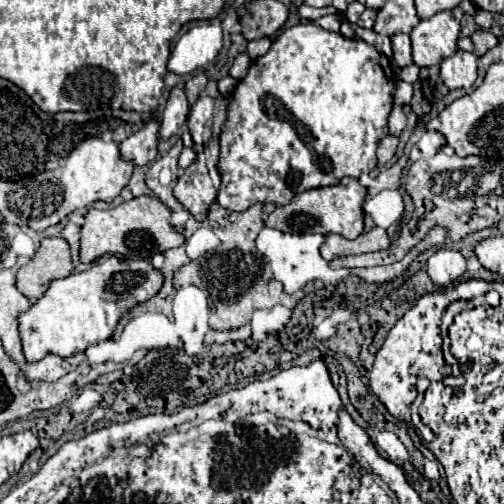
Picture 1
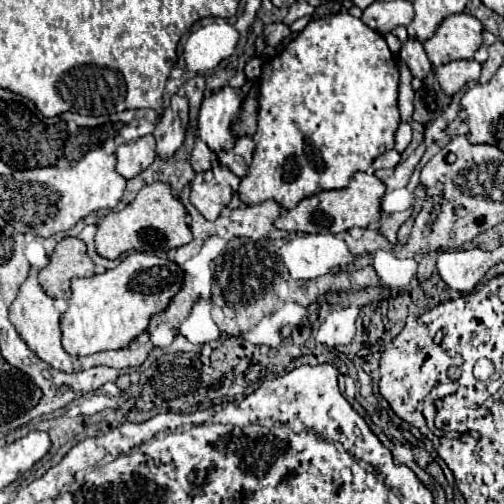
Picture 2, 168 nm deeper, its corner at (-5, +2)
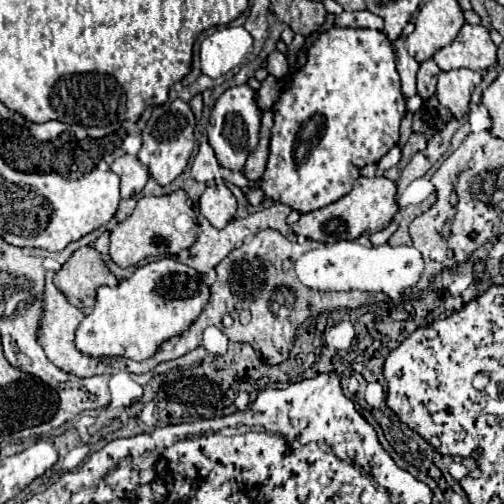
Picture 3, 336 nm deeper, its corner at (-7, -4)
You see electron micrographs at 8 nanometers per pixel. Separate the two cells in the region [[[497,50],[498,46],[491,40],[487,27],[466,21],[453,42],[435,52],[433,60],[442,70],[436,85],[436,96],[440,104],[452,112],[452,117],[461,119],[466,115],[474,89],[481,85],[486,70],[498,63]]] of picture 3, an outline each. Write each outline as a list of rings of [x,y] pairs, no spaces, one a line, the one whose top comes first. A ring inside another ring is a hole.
[[[466,21],[453,42],[439,48],[439,51],[435,52],[433,56],[433,60],[444,72],[468,68],[468,70],[475,70],[475,72],[486,73],[487,69],[495,67],[498,63],[497,50],[498,46],[491,40],[490,30],[487,27],[481,25],[481,23],[471,24]]]
[[[458,68],[440,72],[436,96],[443,107],[452,112],[452,117],[462,118],[469,109],[469,101],[474,89],[481,85],[484,73]]]

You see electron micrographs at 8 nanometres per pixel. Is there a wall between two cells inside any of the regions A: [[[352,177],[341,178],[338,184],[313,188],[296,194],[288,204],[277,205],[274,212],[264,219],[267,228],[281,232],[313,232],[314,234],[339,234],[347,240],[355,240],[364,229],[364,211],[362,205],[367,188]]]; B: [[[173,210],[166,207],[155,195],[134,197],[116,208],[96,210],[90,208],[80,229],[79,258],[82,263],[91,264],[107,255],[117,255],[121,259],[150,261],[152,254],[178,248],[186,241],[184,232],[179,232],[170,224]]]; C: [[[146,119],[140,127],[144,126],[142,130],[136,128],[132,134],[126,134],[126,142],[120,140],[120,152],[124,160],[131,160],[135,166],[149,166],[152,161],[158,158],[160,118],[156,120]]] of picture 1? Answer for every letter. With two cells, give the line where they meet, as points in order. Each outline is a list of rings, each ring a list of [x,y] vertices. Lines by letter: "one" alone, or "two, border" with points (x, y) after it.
A: one
B: one
C: one

